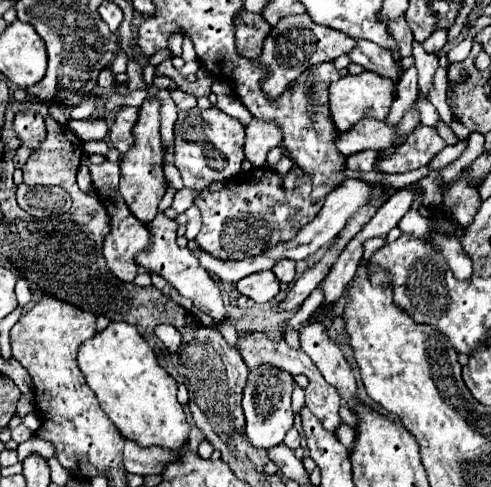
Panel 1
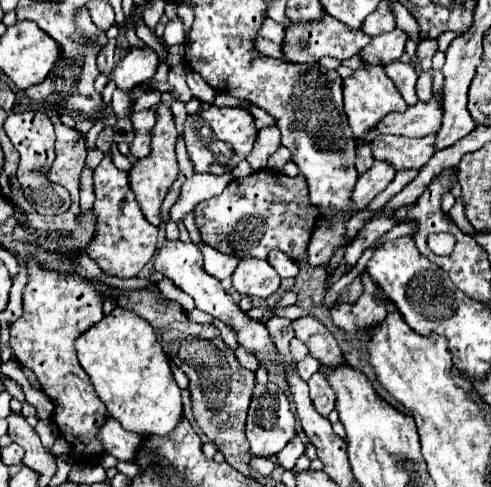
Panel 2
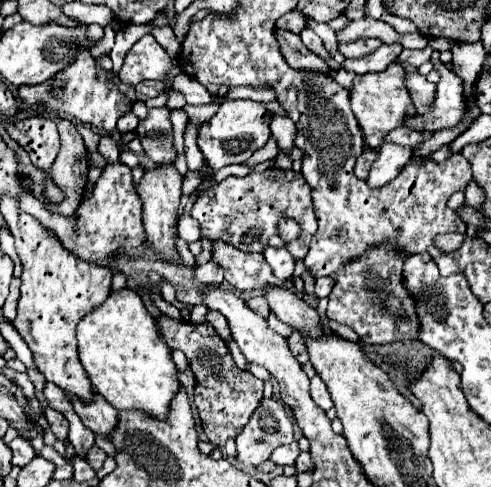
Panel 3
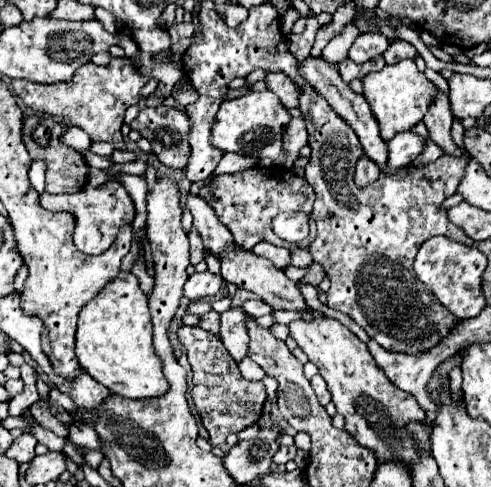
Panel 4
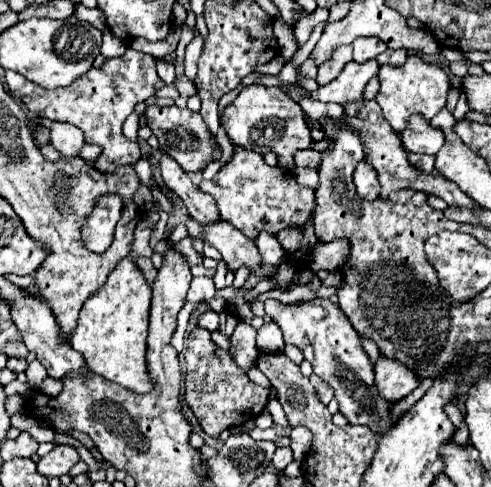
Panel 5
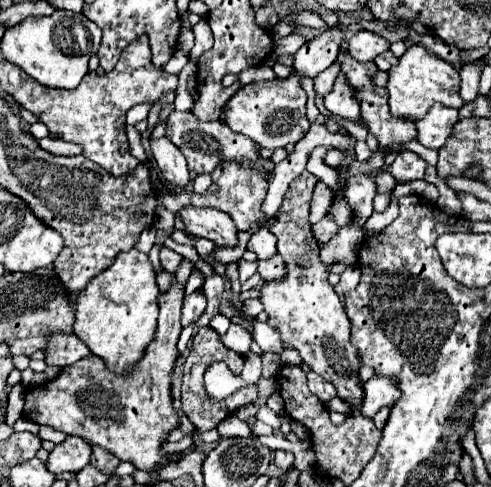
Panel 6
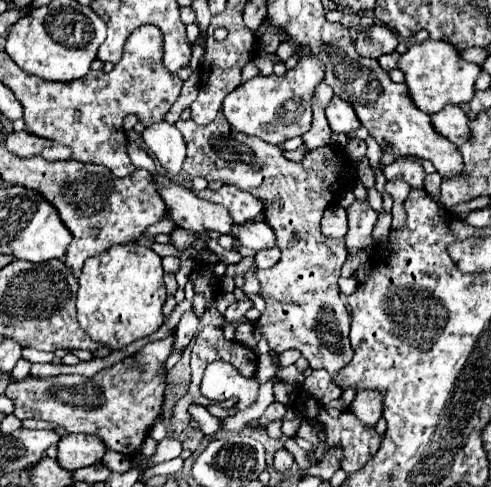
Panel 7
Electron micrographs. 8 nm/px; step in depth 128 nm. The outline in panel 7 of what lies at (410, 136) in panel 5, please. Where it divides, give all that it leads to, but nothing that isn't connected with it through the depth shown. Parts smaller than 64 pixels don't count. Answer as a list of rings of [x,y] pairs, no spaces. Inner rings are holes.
[[[446,104],[446,108],[432,114],[430,120],[432,120],[432,128],[436,128],[436,132],[440,132],[440,136],[444,136],[446,140],[450,140],[456,146],[464,144],[470,138],[468,118],[462,112],[462,108],[456,104]]]

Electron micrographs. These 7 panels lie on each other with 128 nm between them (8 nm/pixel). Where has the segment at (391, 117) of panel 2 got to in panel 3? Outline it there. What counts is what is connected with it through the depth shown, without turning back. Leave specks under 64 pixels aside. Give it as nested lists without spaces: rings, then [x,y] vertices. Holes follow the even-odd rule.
[[[435,50],[431,60],[434,70],[440,74],[440,82],[436,84],[436,100],[432,100],[432,112],[424,112],[424,116],[408,116],[408,120],[404,120],[404,126],[410,130],[438,132],[444,128],[452,128],[462,120],[466,112],[462,80],[446,66],[442,66],[439,57],[440,52]]]

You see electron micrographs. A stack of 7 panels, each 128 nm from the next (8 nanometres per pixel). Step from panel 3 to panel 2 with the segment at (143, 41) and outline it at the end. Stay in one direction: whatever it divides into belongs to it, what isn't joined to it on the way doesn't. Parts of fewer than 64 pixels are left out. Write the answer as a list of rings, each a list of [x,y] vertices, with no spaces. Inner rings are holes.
[[[132,48],[114,68],[114,72],[110,74],[110,78],[116,82],[116,88],[128,92],[130,88],[134,88],[138,82],[144,82],[148,78],[152,78],[152,58],[156,60],[158,66],[158,56],[150,50],[138,50]],[[146,52],[150,52],[152,56],[148,56]]]

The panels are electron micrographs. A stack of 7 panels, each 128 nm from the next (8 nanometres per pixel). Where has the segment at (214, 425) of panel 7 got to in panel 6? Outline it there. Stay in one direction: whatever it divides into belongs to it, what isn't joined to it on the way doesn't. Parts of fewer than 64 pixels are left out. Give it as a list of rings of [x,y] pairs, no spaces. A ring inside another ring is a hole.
[[[228,416],[226,420],[222,420],[218,424],[218,432],[220,432],[220,436],[244,436],[244,438],[252,434],[250,428],[246,426],[246,422],[238,420],[236,416]]]

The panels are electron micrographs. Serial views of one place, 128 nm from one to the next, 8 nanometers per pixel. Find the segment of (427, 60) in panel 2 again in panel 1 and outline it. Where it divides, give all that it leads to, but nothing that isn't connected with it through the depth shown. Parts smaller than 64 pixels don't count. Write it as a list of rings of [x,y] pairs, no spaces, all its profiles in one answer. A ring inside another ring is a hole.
[[[436,28],[436,32],[432,32],[432,36],[428,36],[428,40],[424,40],[424,50],[430,52],[430,54],[436,54],[438,50],[444,48],[446,44],[446,36],[448,36],[448,30],[444,28]]]

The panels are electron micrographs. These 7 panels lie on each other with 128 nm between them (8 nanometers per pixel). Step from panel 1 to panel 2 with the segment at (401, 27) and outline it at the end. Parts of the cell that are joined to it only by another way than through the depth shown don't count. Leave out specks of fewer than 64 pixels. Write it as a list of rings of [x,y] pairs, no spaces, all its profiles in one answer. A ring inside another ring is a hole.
[[[396,28],[392,32],[372,38],[372,42],[362,50],[360,56],[364,58],[364,64],[386,64],[398,60],[404,54],[406,40],[408,36],[400,28]]]

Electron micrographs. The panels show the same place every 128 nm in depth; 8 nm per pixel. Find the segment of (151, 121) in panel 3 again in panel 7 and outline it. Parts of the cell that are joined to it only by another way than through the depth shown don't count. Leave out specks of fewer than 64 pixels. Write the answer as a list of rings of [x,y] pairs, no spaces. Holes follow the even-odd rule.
[[[218,112],[218,118],[208,126],[198,126],[194,124],[194,120],[178,120],[174,126],[182,132],[186,144],[187,157],[182,167],[184,171],[192,177],[222,180],[226,184],[234,184],[240,190],[246,190],[256,198],[264,198],[264,204],[268,208],[266,218],[268,218],[270,228],[276,234],[276,244],[282,252],[282,258],[276,266],[256,272],[258,282],[262,286],[262,298],[266,302],[266,310],[260,316],[262,336],[268,340],[272,352],[282,354],[284,350],[296,348],[310,362],[312,370],[324,368],[332,376],[336,376],[336,372],[340,372],[340,368],[344,368],[344,364],[352,360],[352,348],[348,340],[350,314],[338,290],[340,268],[348,252],[344,248],[344,240],[330,240],[320,232],[320,220],[322,220],[324,210],[336,198],[334,192],[344,192],[346,176],[352,176],[350,164],[346,162],[342,154],[334,152],[330,146],[308,152],[302,162],[290,162],[282,156],[282,150],[278,146],[268,144],[260,138],[236,132],[228,124],[222,112]]]

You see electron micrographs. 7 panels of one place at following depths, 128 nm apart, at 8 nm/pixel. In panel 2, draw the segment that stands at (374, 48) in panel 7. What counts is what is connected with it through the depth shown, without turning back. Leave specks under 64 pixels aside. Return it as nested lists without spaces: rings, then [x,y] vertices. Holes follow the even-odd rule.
[[[322,16],[320,20],[312,20],[312,22],[298,22],[298,24],[290,24],[286,26],[286,36],[284,36],[284,56],[286,62],[290,64],[306,64],[310,62],[310,56],[318,62],[324,56],[332,56],[338,60],[346,60],[352,58],[356,54],[360,54],[360,50],[370,42],[370,38],[362,32],[362,30],[352,30],[344,24],[340,24],[336,18],[332,16]]]

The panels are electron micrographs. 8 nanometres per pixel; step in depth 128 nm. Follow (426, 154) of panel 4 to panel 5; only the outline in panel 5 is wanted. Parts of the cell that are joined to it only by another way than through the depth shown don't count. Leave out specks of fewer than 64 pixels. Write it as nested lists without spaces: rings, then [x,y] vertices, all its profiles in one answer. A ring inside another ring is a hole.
[[[410,154],[408,160],[410,160],[410,164],[416,166],[418,170],[422,170],[422,172],[432,172],[436,158],[434,158],[434,156],[426,156],[426,154]]]

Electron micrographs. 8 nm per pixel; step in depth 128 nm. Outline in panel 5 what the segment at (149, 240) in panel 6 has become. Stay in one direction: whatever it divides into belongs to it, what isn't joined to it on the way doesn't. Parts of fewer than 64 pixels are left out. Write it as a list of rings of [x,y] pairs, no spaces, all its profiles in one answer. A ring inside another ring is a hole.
[[[140,257],[136,260],[136,264],[145,278],[148,278],[148,280],[154,280],[154,276],[156,276],[156,268],[154,268],[151,258]]]

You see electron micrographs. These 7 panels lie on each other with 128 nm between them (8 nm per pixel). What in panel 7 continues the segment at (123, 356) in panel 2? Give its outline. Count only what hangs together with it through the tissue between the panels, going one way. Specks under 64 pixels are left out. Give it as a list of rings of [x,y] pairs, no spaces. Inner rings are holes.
[[[138,242],[112,246],[108,252],[86,260],[76,294],[80,328],[110,352],[154,334],[164,322],[162,304],[166,300],[166,286],[162,276],[160,256]]]

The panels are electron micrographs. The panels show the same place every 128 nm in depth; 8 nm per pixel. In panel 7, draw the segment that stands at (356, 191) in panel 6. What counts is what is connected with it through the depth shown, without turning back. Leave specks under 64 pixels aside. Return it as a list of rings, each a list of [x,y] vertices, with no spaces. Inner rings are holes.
[[[354,200],[348,208],[348,234],[346,234],[346,250],[356,252],[364,246],[372,246],[372,228],[376,224],[376,212],[370,208],[368,200]]]

